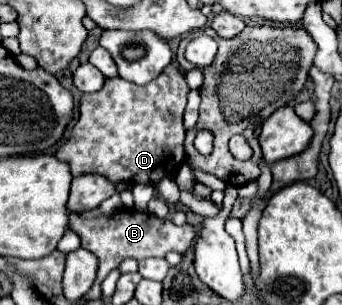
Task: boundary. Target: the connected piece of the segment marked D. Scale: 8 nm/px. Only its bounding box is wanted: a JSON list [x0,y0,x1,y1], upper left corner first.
[56,65,188,187]

